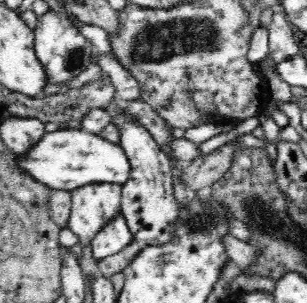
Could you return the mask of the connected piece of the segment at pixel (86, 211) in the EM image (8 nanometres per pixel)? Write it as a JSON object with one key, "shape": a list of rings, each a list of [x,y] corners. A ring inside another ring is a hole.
{"shape":[[[105,183],[103,185],[89,185],[75,189],[72,193],[73,210],[68,228],[79,238],[81,246],[81,257],[77,259],[84,277],[97,277],[99,268],[95,258],[93,258],[92,242],[93,239],[107,226],[111,221],[116,221],[122,217],[123,198],[122,186]]]}

